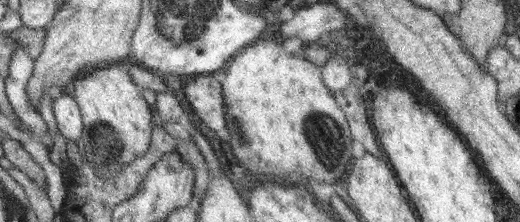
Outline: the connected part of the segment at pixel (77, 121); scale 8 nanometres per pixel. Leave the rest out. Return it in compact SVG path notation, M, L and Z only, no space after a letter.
M67 91L63 95L57 95L53 99L53 111L61 135L81 145L81 139L85 135L85 115L73 93Z

